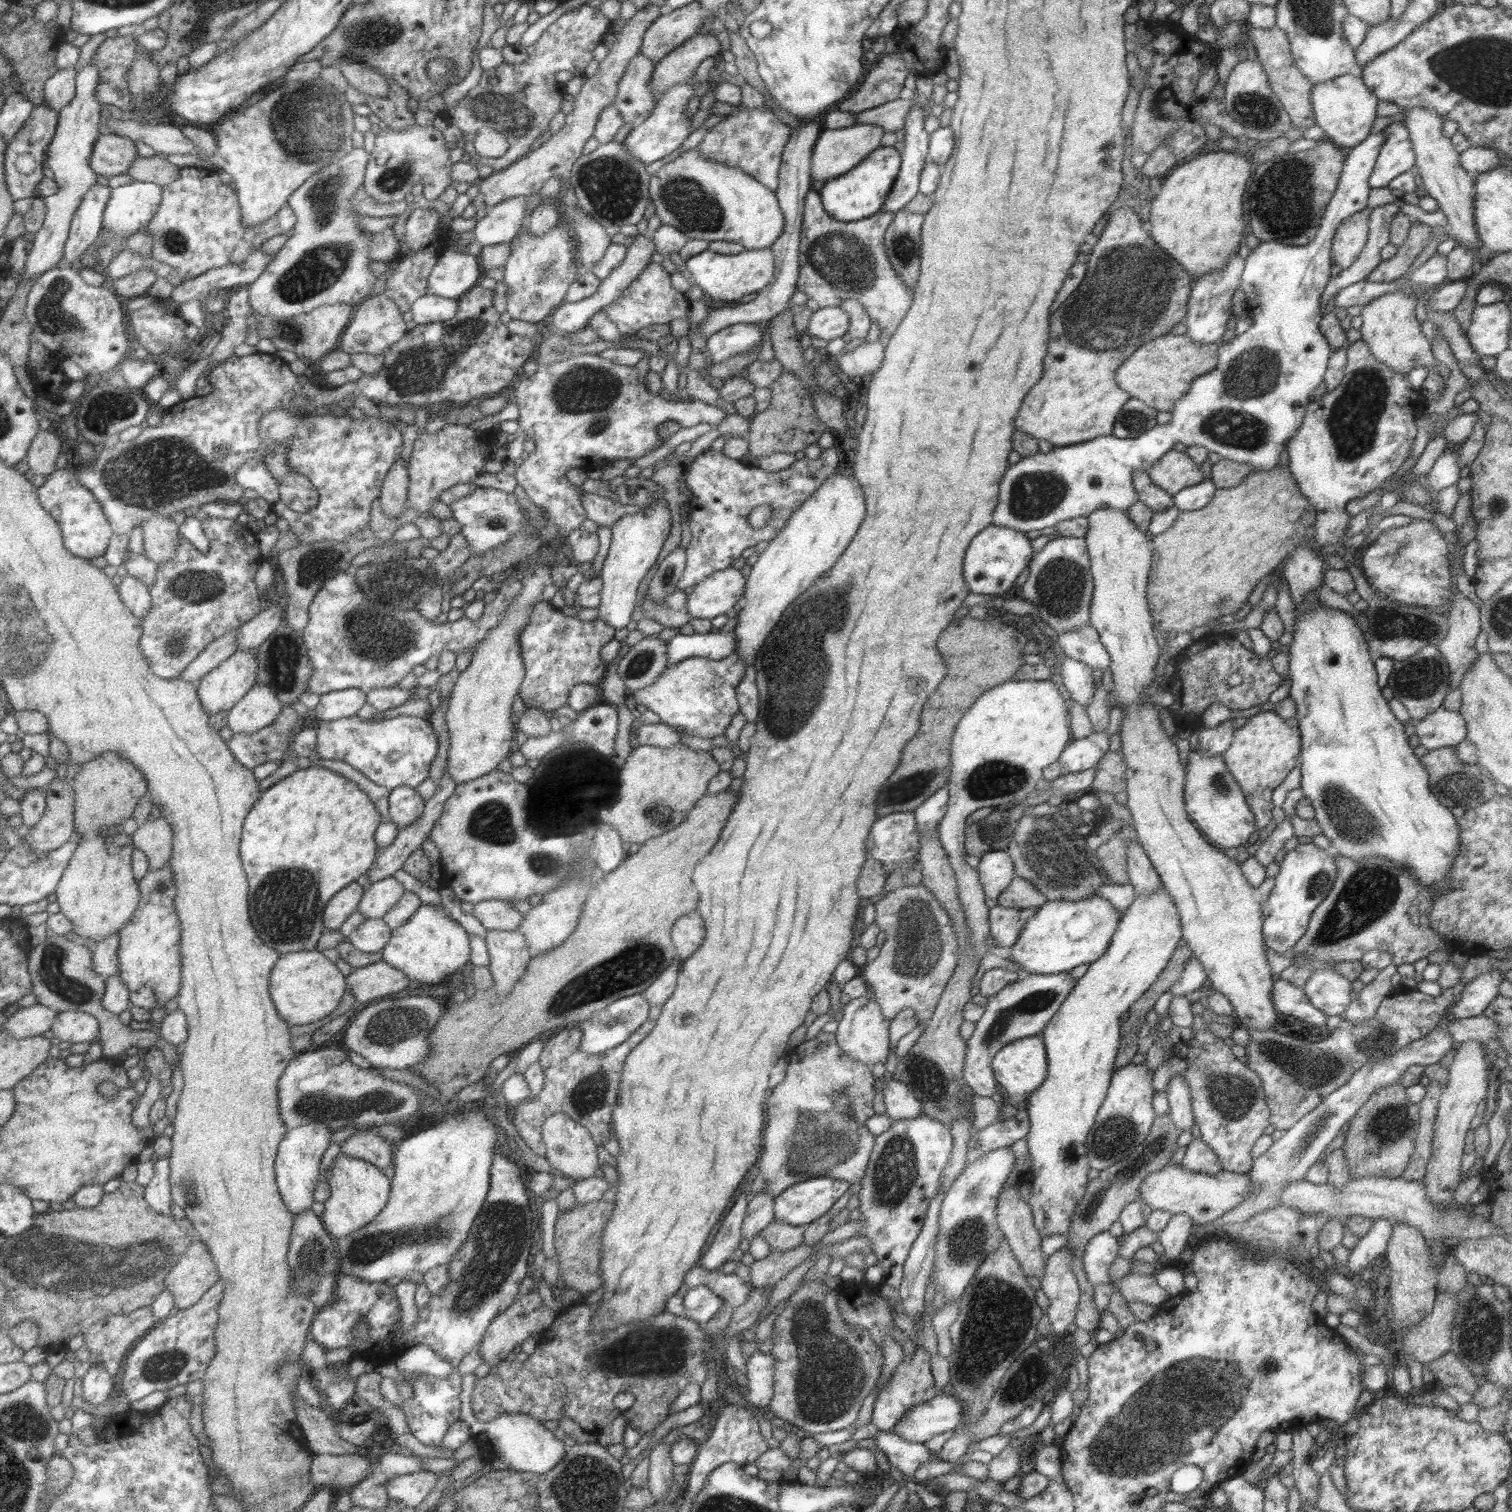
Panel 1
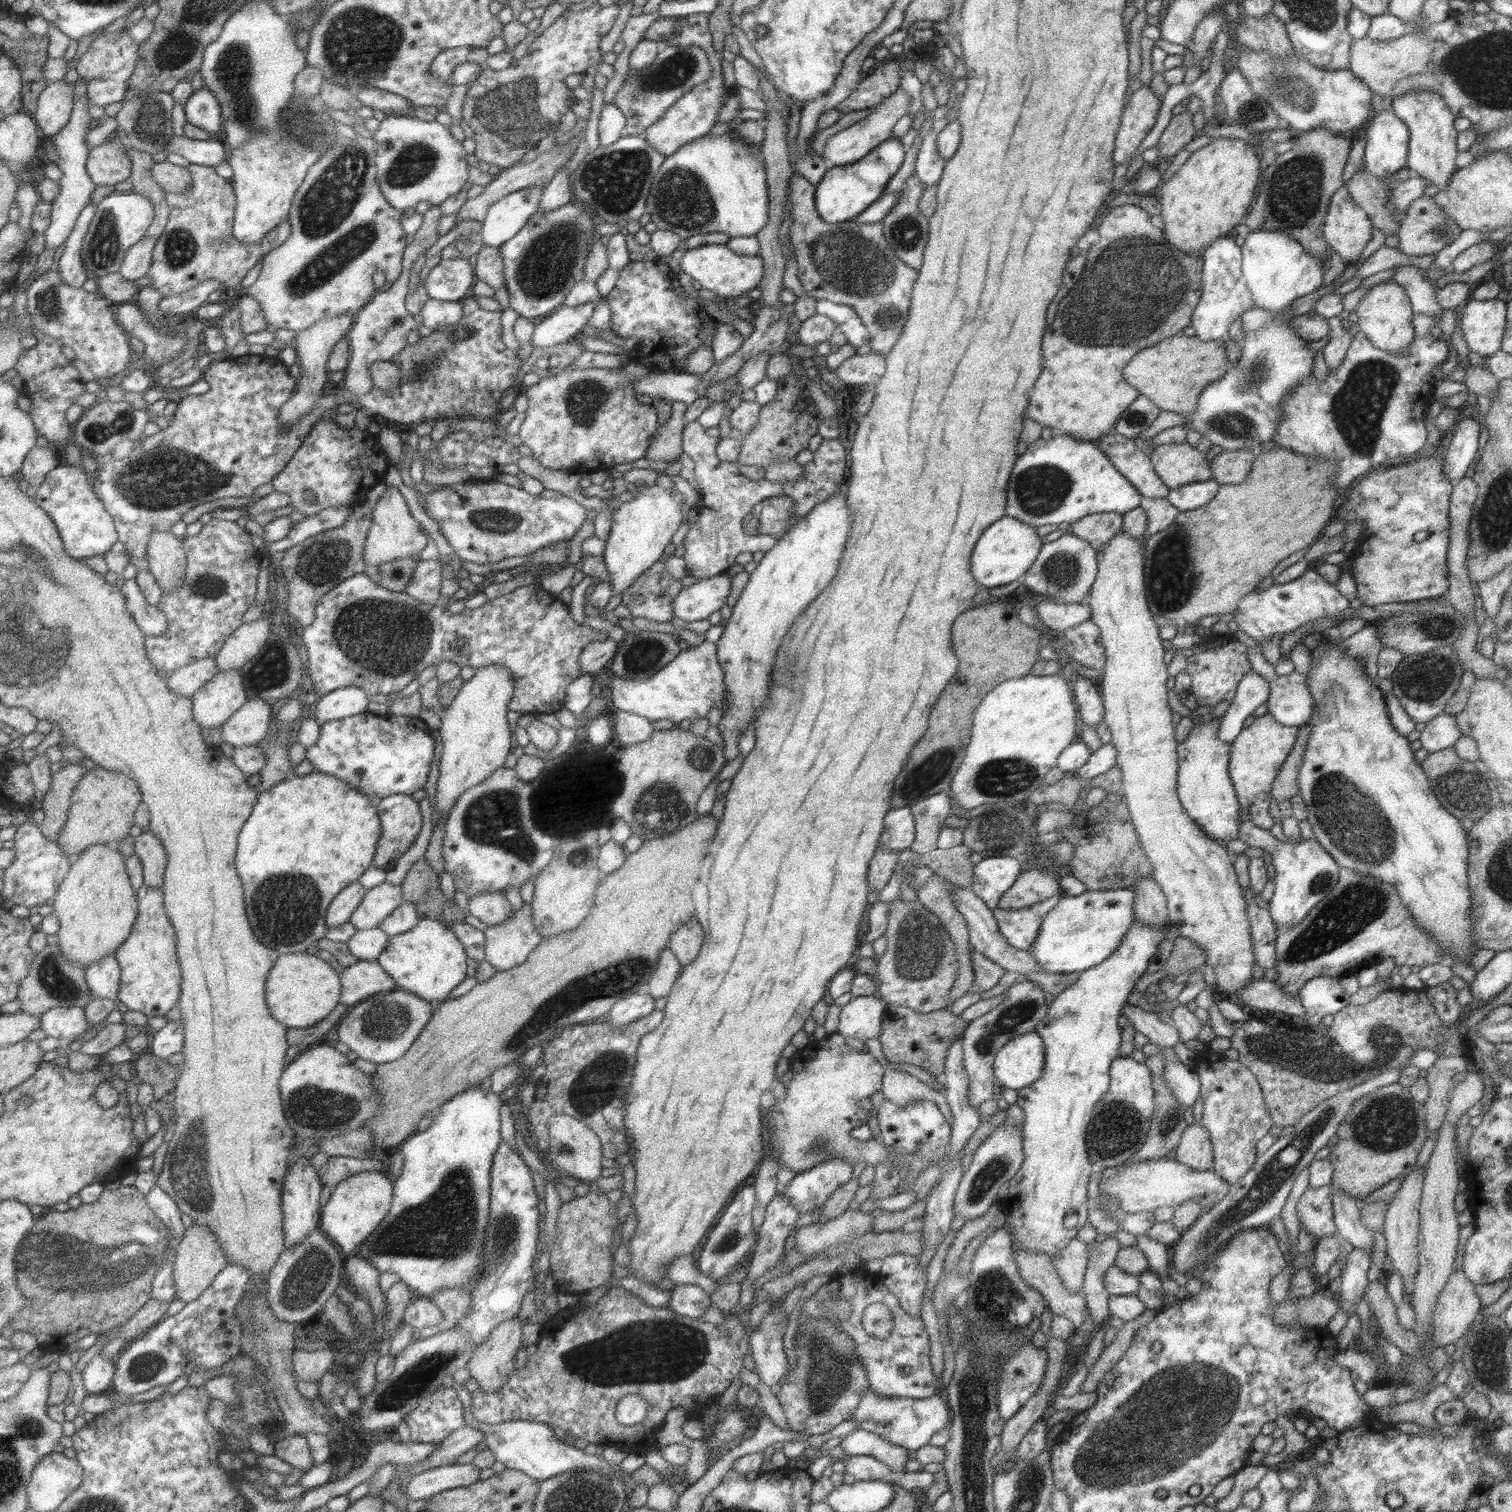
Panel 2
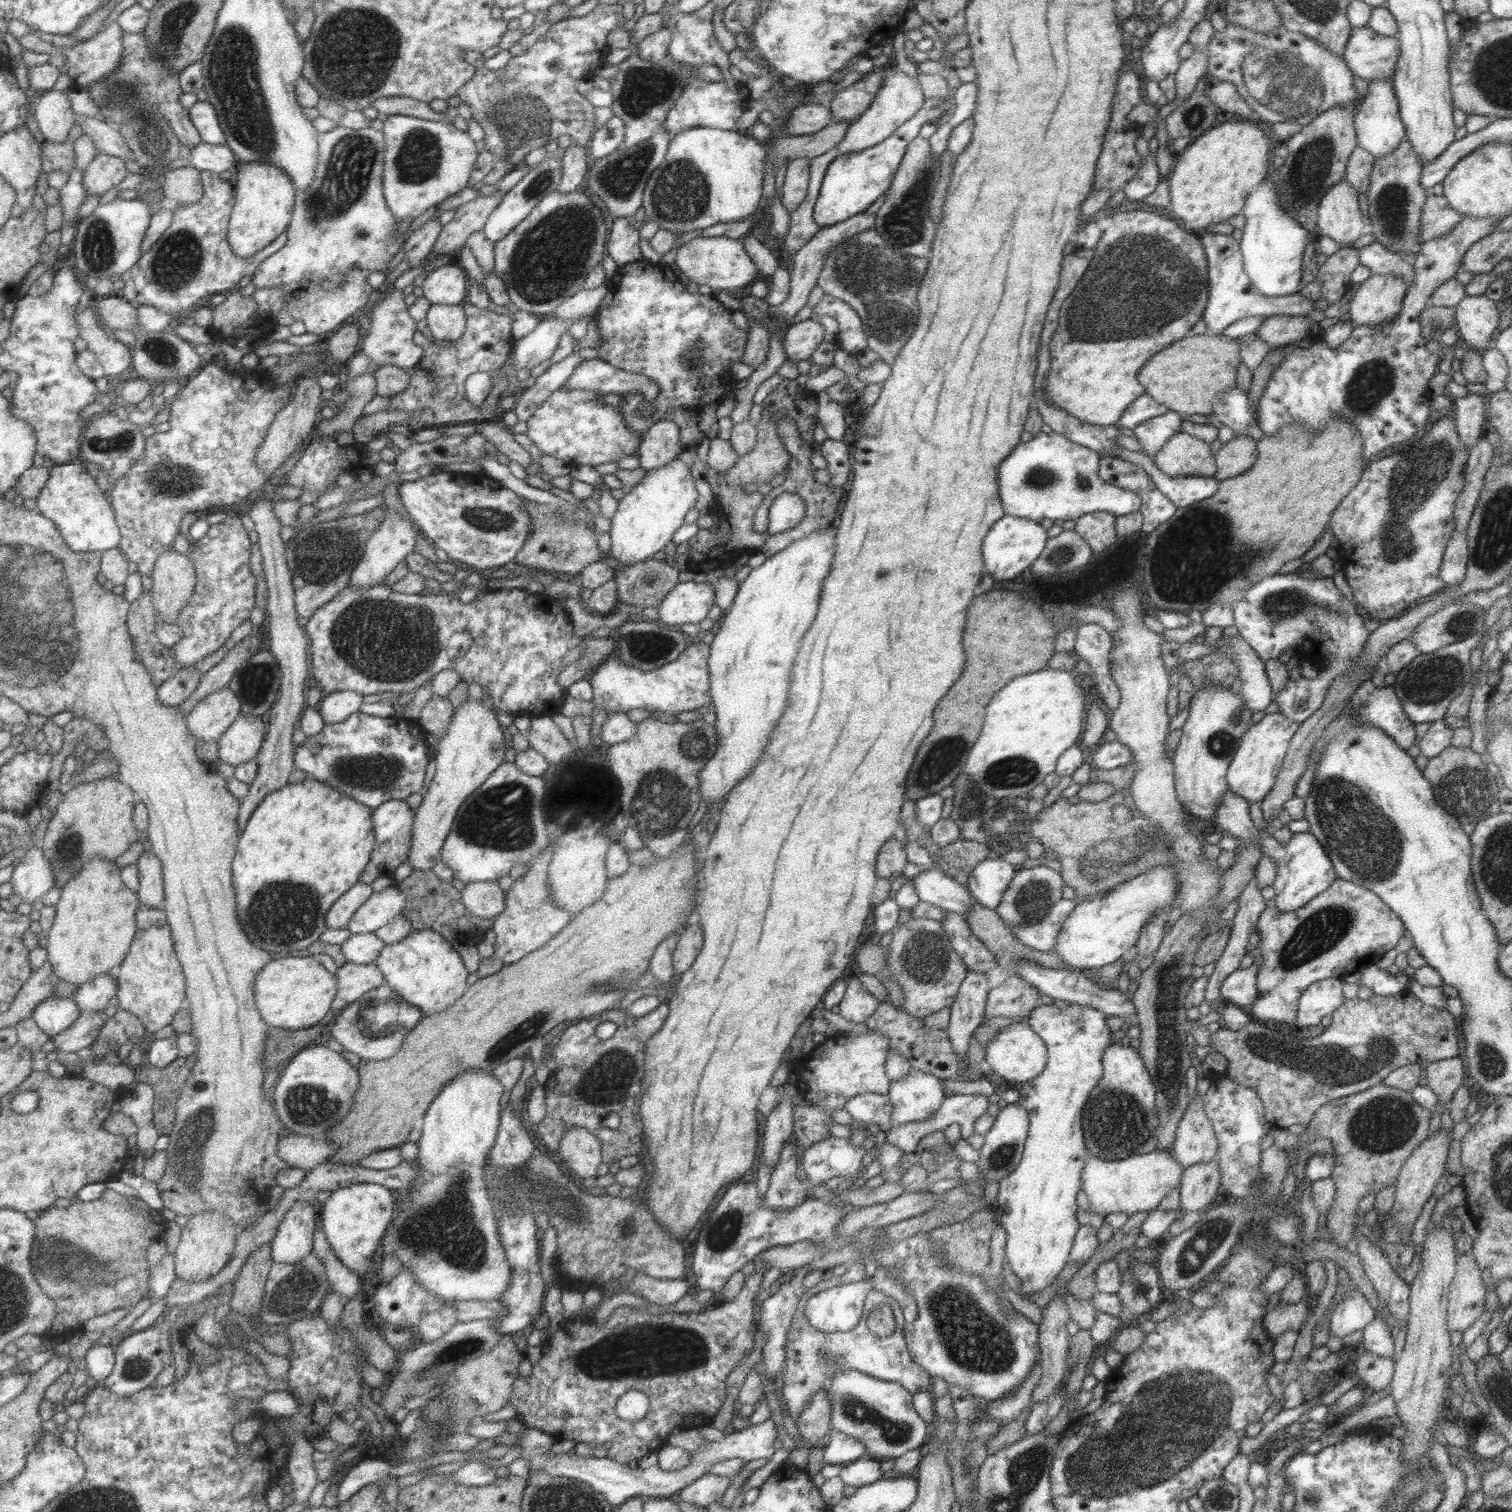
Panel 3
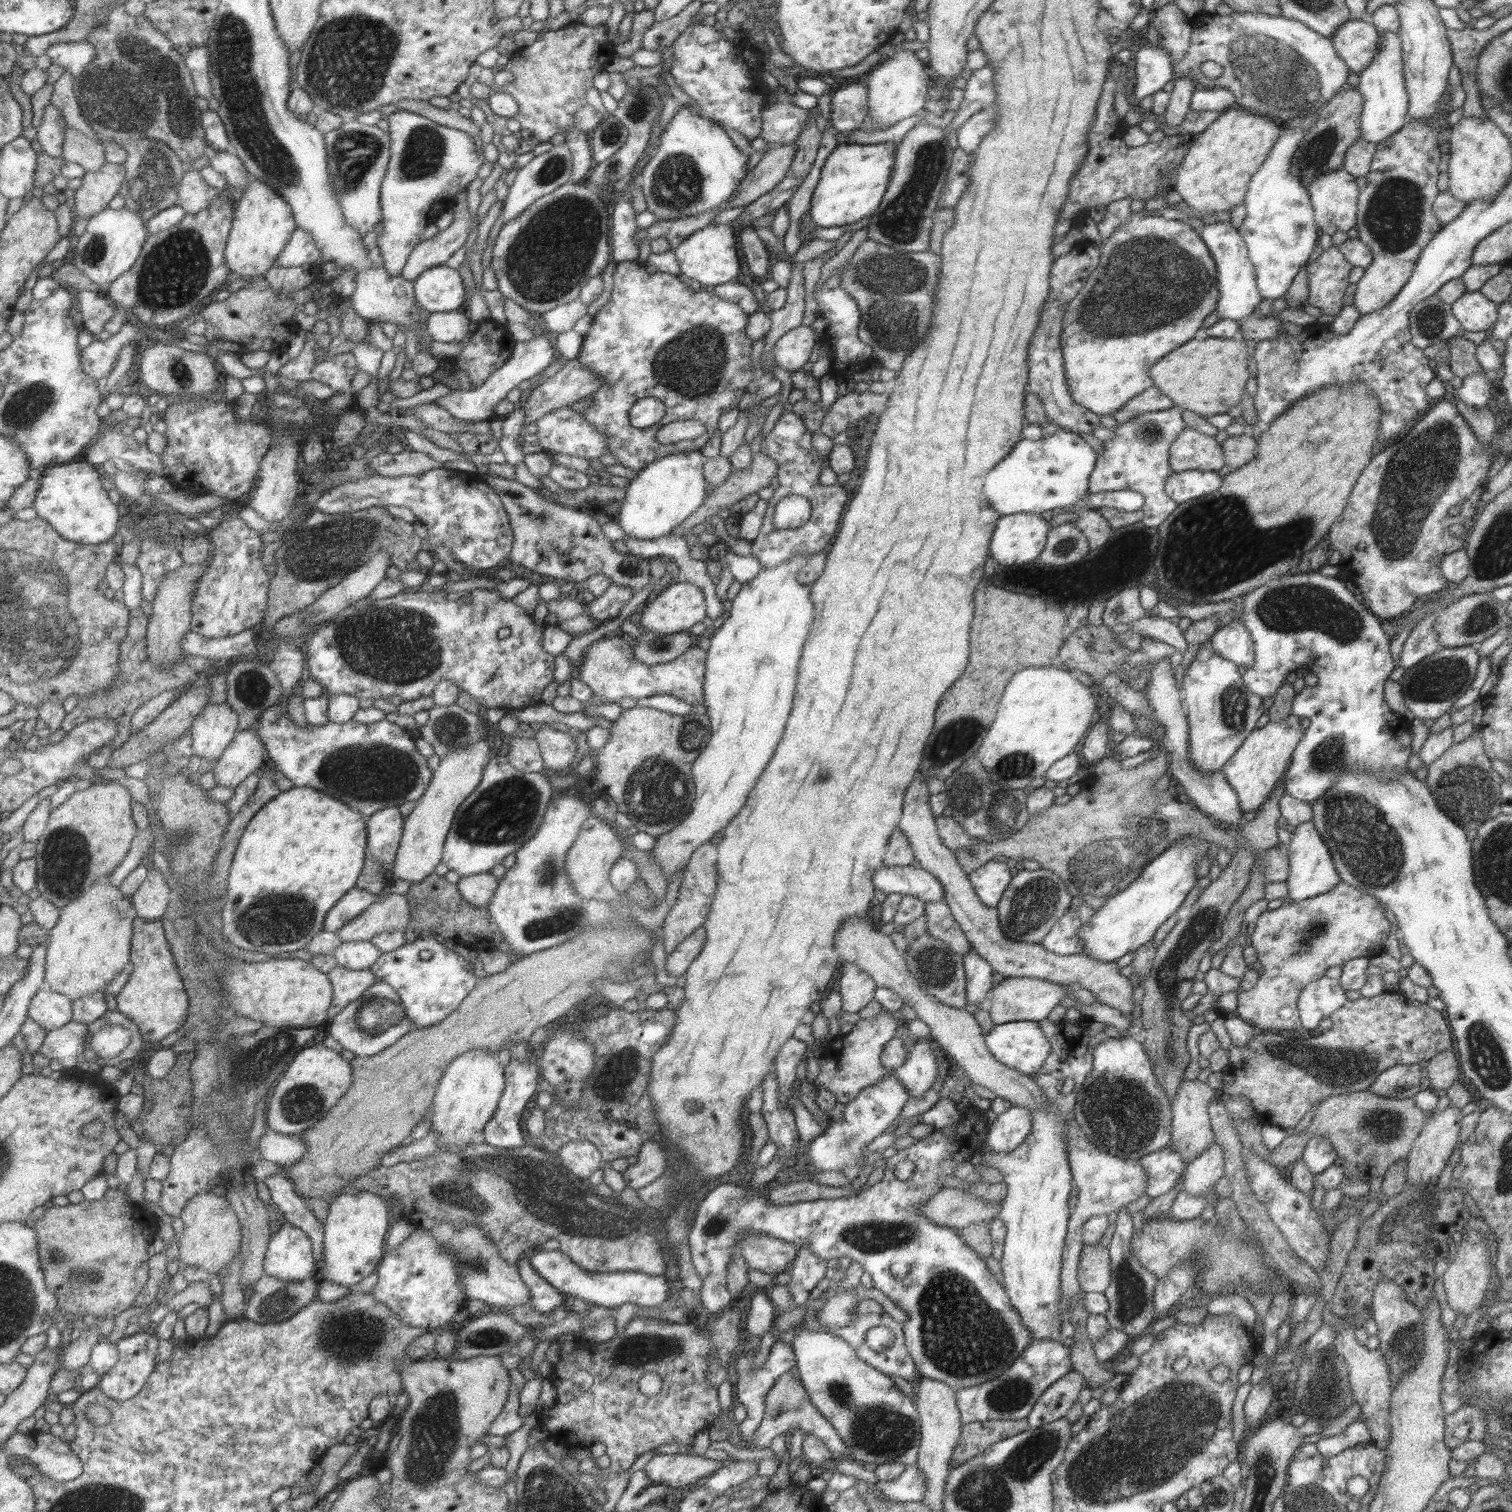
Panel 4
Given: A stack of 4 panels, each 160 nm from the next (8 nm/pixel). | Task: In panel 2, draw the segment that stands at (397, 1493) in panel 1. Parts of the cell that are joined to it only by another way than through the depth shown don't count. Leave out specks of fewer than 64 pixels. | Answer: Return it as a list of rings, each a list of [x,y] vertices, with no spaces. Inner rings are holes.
[[[472,1462],[429,1468],[413,1479],[408,1478],[407,1498],[414,1502],[425,1501],[450,1489],[469,1487],[479,1481],[481,1471]]]

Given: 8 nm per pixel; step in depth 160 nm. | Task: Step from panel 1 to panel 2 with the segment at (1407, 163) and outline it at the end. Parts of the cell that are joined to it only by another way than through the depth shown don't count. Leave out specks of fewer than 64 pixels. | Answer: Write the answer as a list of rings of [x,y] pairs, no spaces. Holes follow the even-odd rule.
[[[1389,107],[1366,122],[1363,164],[1378,179],[1406,166],[1408,128]]]

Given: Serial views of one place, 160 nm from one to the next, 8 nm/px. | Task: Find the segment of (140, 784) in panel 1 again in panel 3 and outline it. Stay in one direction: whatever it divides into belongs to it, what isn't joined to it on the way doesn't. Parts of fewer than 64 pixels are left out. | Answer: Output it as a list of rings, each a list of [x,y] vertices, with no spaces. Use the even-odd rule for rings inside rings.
[[[107,777],[83,783],[63,794],[63,800],[57,806],[55,815],[47,825],[44,834],[45,848],[43,848],[46,858],[53,865],[55,883],[60,890],[71,883],[73,878],[81,873],[82,867],[89,865],[93,859],[101,857],[115,863],[119,856],[123,856],[135,842],[140,840],[141,832],[134,821],[136,803],[139,800],[137,794],[134,789],[117,777]]]

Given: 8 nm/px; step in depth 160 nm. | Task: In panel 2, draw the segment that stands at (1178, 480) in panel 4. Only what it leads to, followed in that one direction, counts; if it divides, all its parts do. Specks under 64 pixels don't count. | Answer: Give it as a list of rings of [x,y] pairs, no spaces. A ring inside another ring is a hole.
[[[1212,478],[1182,484],[1170,488],[1166,499],[1179,511],[1187,511],[1207,504],[1215,496],[1219,486]]]

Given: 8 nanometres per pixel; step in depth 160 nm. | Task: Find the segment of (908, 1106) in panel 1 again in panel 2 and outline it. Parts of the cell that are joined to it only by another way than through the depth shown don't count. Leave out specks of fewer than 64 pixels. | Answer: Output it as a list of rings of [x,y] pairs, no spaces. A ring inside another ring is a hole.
[[[889,1068],[884,1069],[882,1074],[882,1085],[879,1094],[883,1094],[896,1105],[904,1105],[911,1101],[931,1101],[943,1112],[943,1116],[949,1118],[949,1109],[945,1104],[943,1090],[931,1089],[916,1077],[900,1070]]]

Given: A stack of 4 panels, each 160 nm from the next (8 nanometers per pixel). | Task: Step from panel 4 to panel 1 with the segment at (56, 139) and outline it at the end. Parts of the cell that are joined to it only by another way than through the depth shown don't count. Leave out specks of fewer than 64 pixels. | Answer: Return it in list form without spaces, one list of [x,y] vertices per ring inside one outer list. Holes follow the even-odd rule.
[[[74,68],[57,71],[46,82],[45,104],[57,112],[60,112],[60,110],[63,110],[63,108],[69,106],[76,97],[77,75],[78,70],[75,70]]]

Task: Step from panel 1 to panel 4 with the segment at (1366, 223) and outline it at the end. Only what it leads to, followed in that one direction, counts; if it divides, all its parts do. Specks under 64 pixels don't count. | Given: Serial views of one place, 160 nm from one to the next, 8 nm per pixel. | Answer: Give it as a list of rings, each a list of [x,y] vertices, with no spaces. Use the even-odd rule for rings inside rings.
[[[1342,166],[1314,179],[1306,190],[1319,232],[1346,232],[1356,223],[1359,190],[1355,179]]]

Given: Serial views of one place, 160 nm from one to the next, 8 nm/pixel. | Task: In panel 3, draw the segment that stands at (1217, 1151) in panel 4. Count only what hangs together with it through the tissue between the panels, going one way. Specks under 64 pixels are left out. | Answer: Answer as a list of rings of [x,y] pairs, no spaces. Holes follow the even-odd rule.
[[[1216,1160],[1195,1163],[1182,1170],[1180,1176],[1180,1208],[1193,1212],[1203,1208],[1221,1191],[1220,1170]]]

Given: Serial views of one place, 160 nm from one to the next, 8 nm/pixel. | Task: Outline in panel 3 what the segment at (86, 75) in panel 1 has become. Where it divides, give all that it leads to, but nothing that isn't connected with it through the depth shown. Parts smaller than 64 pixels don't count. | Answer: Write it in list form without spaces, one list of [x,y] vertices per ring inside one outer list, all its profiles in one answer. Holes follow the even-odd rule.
[[[78,168],[69,173],[69,179],[61,188],[61,206],[63,210],[63,225],[69,220],[79,221],[79,208],[87,198],[87,189],[85,189],[84,171]]]

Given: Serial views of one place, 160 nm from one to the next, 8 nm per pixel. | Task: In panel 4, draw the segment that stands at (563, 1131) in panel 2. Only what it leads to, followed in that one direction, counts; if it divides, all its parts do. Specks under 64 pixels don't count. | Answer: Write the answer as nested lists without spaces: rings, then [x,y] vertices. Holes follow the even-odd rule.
[[[585,1140],[563,1144],[556,1156],[565,1170],[582,1179],[589,1178],[603,1164],[597,1147]]]

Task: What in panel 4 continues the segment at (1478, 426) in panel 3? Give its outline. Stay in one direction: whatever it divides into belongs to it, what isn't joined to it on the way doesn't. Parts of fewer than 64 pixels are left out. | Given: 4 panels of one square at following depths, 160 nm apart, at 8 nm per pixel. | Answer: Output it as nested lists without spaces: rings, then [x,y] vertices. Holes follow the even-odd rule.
[[[1483,370],[1471,373],[1463,377],[1460,388],[1453,390],[1453,394],[1471,408],[1483,408],[1490,406],[1490,396],[1493,396],[1496,383],[1489,380]]]

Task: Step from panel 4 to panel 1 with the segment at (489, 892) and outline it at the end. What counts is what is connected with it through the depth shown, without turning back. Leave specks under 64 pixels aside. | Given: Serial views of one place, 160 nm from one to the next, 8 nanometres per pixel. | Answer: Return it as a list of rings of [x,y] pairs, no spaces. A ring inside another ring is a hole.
[[[485,900],[474,906],[473,914],[489,931],[517,930],[525,918],[510,902],[503,900]]]

